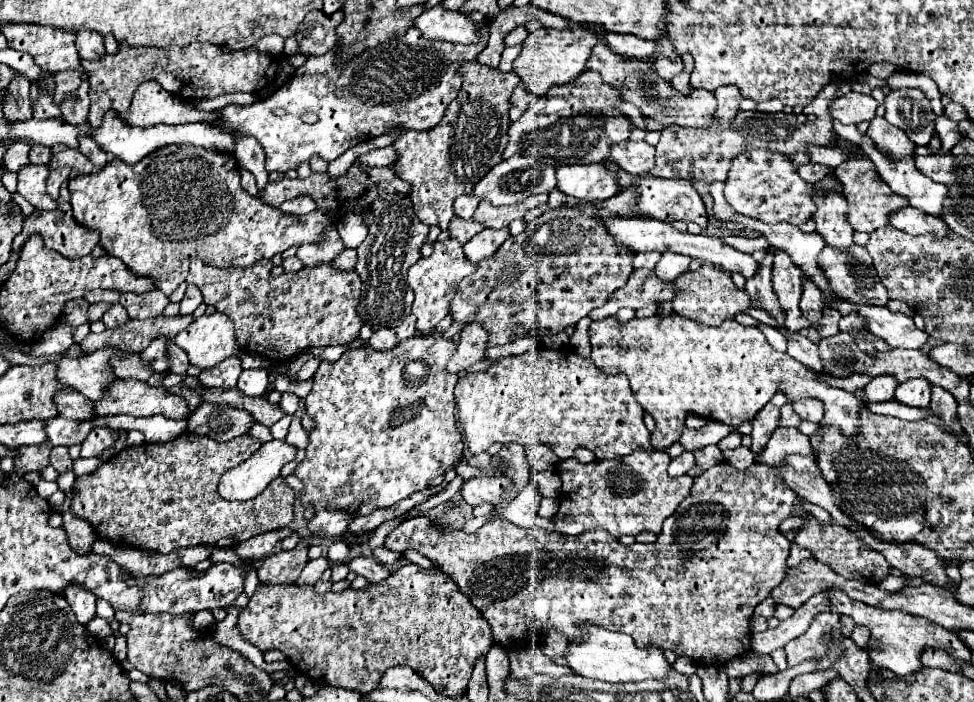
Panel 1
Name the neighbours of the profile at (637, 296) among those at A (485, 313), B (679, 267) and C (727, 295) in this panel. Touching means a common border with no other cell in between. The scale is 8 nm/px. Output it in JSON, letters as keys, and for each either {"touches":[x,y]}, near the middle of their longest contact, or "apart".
{"A":{"touches":[611,294]},"B":{"touches":[661,277]},"C":{"touches":[677,292]}}

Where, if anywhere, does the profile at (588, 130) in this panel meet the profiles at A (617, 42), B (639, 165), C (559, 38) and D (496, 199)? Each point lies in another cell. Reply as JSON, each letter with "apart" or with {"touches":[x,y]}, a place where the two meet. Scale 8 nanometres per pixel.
{"A":"apart","B":{"touches":[614,145]},"C":{"touches":[561,84]},"D":{"touches":[531,155]}}

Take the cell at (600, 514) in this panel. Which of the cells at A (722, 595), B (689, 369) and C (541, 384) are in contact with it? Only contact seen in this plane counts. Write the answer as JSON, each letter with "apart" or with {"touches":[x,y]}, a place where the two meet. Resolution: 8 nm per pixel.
{"A":{"touches":[590,529]},"B":{"touches":[658,448]},"C":{"touches":[624,455]}}

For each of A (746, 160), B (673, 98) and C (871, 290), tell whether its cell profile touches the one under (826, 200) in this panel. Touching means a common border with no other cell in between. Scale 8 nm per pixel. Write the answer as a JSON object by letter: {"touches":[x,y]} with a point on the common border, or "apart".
{"A":{"touches":[814,203]},"B":"apart","C":{"touches":[838,249]}}

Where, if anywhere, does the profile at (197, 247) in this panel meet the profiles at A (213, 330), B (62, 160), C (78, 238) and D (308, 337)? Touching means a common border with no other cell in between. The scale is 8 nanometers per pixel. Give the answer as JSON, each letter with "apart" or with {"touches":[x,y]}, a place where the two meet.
{"A":"apart","B":{"touches":[82,174]},"C":{"touches":[74,215]},"D":{"touches":[219,266]}}

